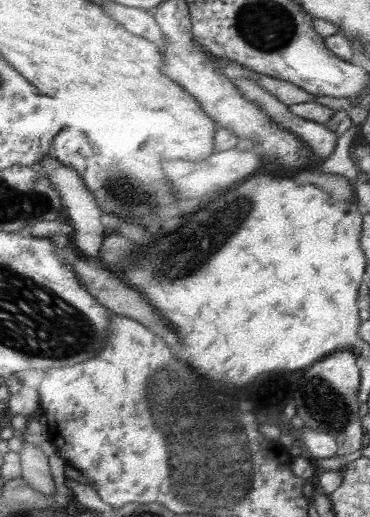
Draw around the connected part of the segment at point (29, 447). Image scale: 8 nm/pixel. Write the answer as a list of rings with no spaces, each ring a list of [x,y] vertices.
[[[25,441],[19,452],[21,457],[22,478],[37,492],[54,494],[55,481],[49,471],[47,456],[37,445]]]

